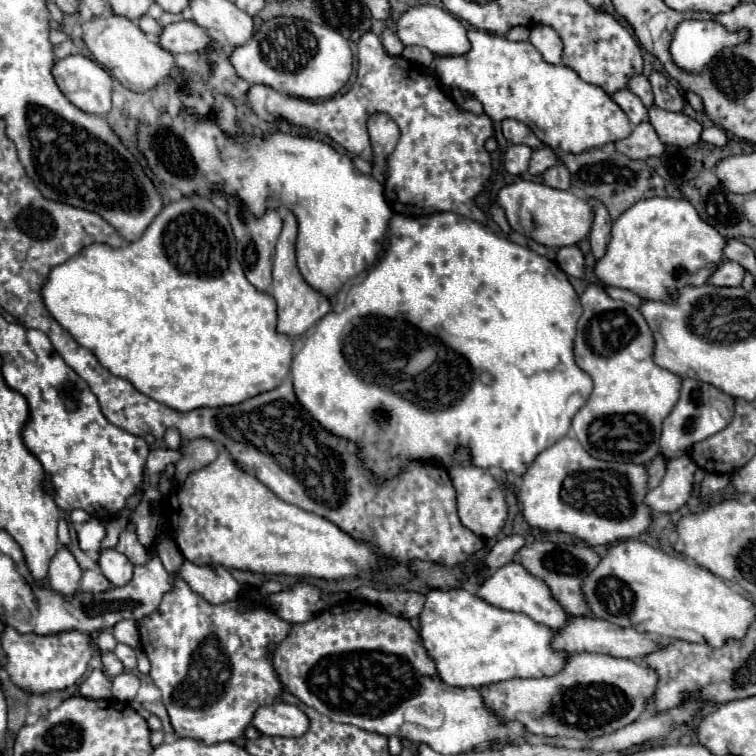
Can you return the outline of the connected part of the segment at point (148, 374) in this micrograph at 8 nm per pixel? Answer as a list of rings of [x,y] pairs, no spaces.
[[[192,196],[182,198],[178,202],[172,202],[164,206],[164,210],[154,218],[154,222],[148,226],[148,230],[142,234],[140,240],[124,244],[120,248],[104,246],[104,244],[92,244],[86,246],[84,252],[72,256],[68,262],[54,266],[48,274],[48,280],[42,286],[42,300],[48,308],[48,312],[54,316],[54,320],[68,330],[80,346],[92,350],[98,358],[98,362],[110,370],[114,376],[120,376],[124,380],[130,380],[136,390],[142,394],[154,398],[160,404],[166,404],[172,410],[178,412],[190,412],[196,408],[220,408],[220,406],[232,406],[240,404],[256,394],[274,390],[288,374],[290,362],[292,362],[292,340],[284,334],[276,332],[276,302],[272,296],[258,292],[244,276],[242,266],[236,260],[236,242],[230,228],[230,222],[222,210],[218,210],[210,198],[206,196]]]

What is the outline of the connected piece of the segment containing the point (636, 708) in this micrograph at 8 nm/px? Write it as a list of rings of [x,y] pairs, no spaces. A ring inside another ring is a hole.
[[[570,654],[564,668],[544,678],[512,678],[498,684],[482,686],[484,706],[506,722],[520,722],[528,736],[542,740],[574,738],[580,742],[614,734],[644,714],[644,704],[652,696],[658,676],[644,664],[604,656],[604,654]],[[594,702],[594,714],[592,714]]]

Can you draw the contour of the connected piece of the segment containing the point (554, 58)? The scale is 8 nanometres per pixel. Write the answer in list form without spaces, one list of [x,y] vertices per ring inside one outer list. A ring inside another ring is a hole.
[[[536,24],[530,28],[530,42],[550,64],[562,64],[562,38],[552,30],[552,26]]]

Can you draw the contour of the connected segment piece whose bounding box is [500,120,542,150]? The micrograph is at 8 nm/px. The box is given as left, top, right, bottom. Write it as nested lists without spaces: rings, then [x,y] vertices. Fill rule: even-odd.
[[[502,120],[500,126],[502,126],[504,138],[506,138],[510,144],[526,144],[526,146],[530,146],[532,150],[542,148],[542,142],[534,136],[534,132],[532,132],[526,124],[522,124],[522,122],[518,122],[518,120]]]

